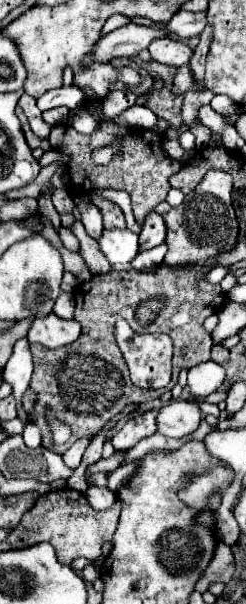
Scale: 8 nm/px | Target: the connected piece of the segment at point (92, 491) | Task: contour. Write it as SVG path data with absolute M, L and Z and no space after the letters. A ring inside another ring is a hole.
M88 487L86 499L90 501L90 505L94 509L104 511L104 509L108 509L116 501L116 495L108 487Z

